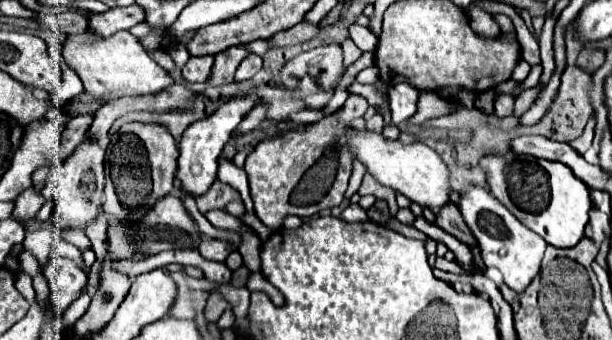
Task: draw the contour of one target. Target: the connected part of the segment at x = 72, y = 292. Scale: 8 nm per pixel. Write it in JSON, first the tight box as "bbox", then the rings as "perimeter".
{"bbox":[44,257,88,317],"perimeter":[[[60,257],[56,261],[50,259],[44,275],[50,283],[52,309],[58,317],[62,317],[70,307],[70,303],[82,295],[88,277],[72,261],[60,259]]]}

